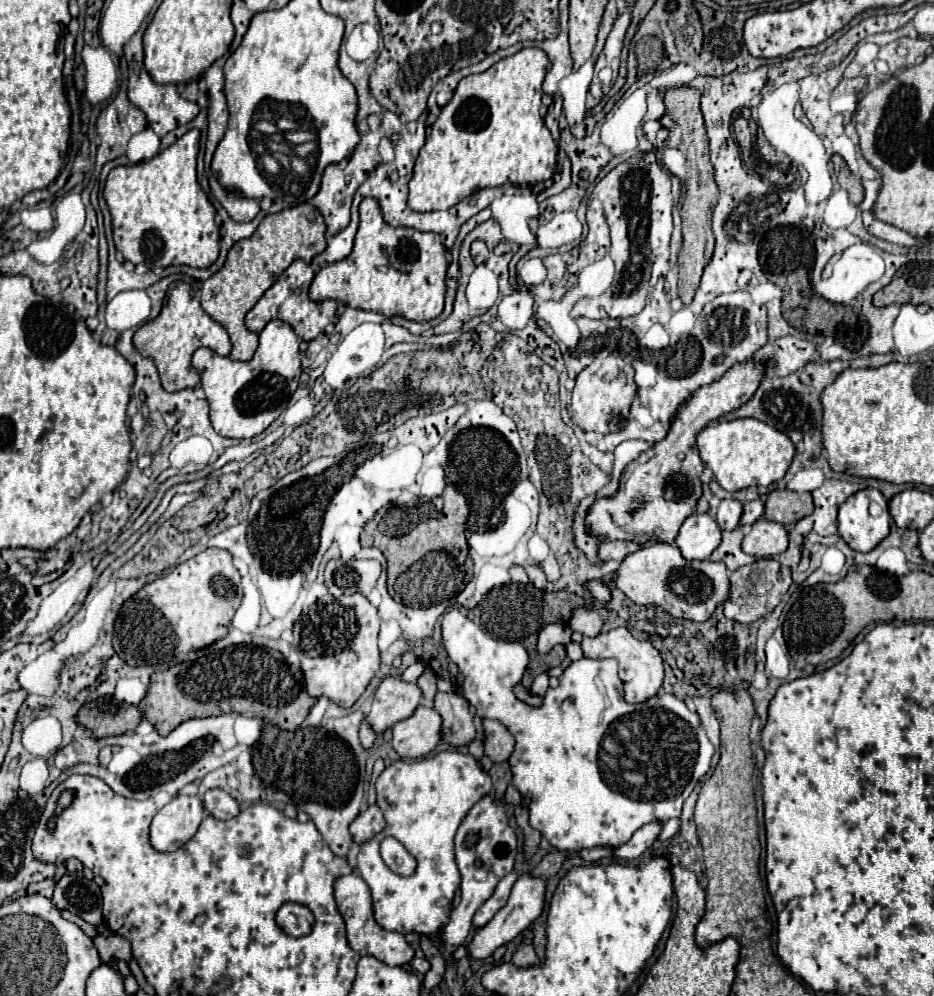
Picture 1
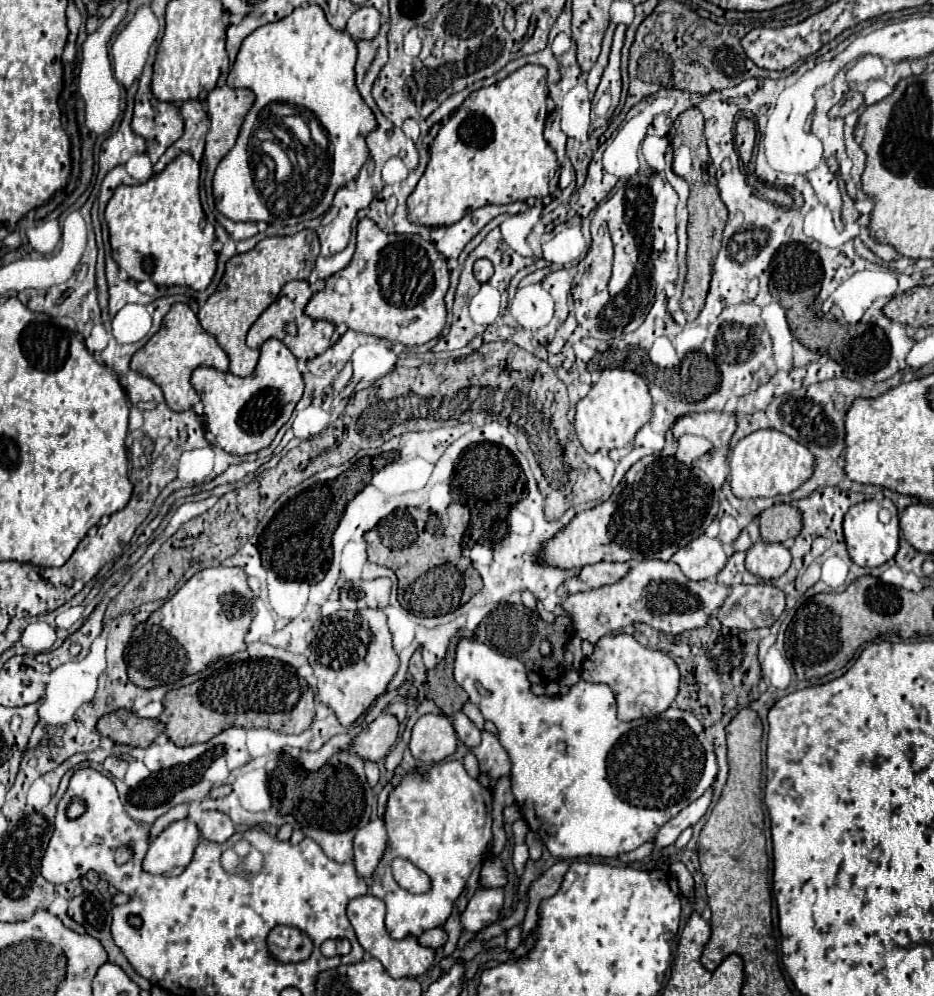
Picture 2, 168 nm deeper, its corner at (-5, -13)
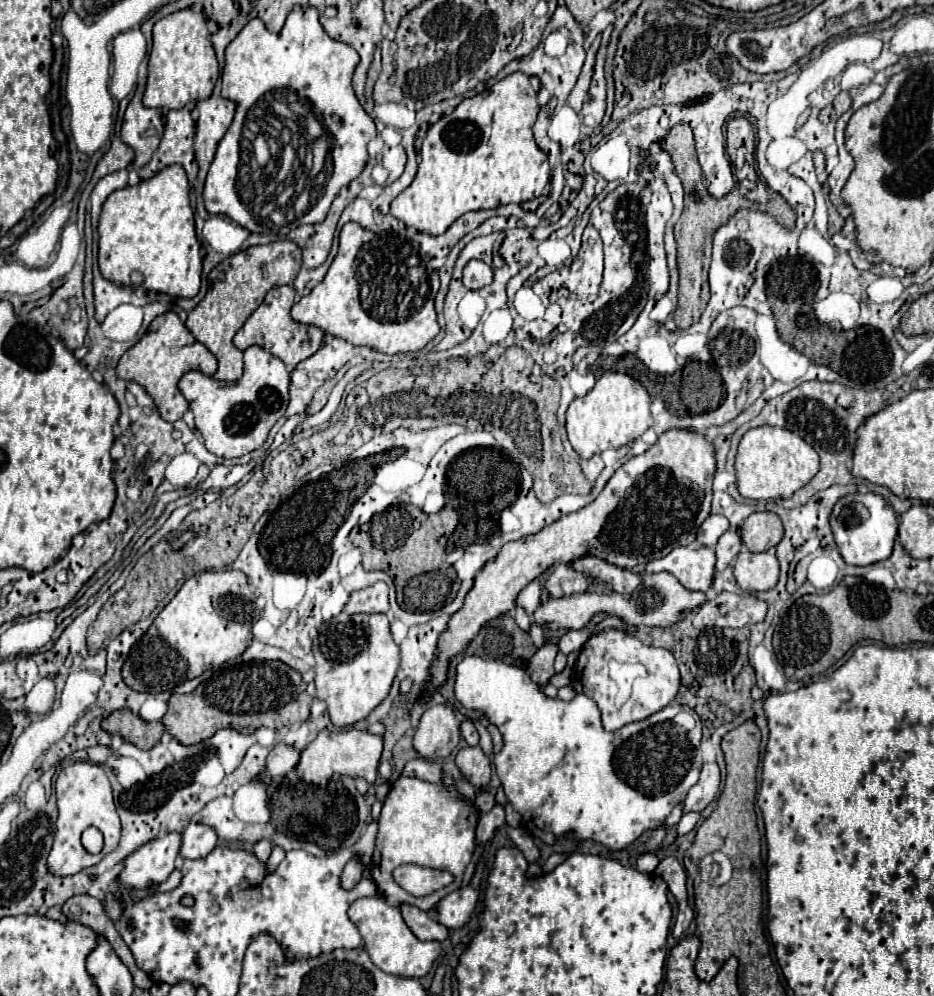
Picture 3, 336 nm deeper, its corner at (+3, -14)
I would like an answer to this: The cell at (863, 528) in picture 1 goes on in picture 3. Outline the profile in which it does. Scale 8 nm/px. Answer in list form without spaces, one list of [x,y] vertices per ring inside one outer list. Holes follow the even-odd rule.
[[[849,494],[835,504],[831,512],[831,530],[847,564],[869,566],[891,556],[897,538],[897,514],[879,494]]]

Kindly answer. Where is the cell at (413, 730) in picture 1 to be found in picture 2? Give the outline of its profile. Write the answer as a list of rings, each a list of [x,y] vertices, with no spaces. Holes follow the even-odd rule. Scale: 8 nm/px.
[[[423,715],[409,741],[409,749],[415,759],[425,765],[433,765],[453,755],[457,749],[457,733],[447,715]]]

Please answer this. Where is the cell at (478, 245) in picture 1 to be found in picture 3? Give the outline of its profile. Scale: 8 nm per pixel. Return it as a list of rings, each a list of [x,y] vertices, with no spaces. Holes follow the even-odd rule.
[[[469,260],[467,266],[463,268],[463,284],[469,290],[479,290],[491,284],[491,280],[493,280],[493,270],[481,260]]]

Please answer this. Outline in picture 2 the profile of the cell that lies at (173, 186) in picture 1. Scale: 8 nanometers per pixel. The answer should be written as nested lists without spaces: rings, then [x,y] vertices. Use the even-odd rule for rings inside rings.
[[[181,153],[171,161],[163,173],[153,175],[141,185],[121,185],[115,189],[111,201],[105,209],[105,221],[109,227],[111,255],[113,261],[135,281],[153,281],[155,285],[185,285],[197,291],[209,287],[215,269],[217,255],[213,251],[215,229],[207,223],[205,213],[199,203],[199,163],[189,155]]]

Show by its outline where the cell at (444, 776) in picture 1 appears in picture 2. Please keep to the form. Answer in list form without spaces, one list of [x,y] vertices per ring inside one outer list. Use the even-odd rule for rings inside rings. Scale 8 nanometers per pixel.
[[[461,761],[435,763],[435,765],[427,767],[427,771],[429,773],[425,775],[425,779],[419,779],[413,775],[413,771],[409,771],[405,775],[405,779],[391,791],[389,801],[387,801],[387,811],[385,811],[385,827],[389,833],[387,849],[385,849],[373,877],[367,881],[371,895],[379,897],[387,905],[385,923],[387,923],[387,931],[393,939],[401,939],[407,935],[421,935],[427,929],[441,927],[447,921],[447,917],[451,915],[455,899],[465,889],[465,883],[467,883],[471,871],[475,869],[475,865],[479,865],[483,853],[487,851],[487,847],[491,843],[493,799],[491,799],[489,789],[481,787],[479,781],[471,779]],[[397,857],[411,861],[413,865],[417,865],[421,871],[425,871],[431,877],[433,887],[429,893],[413,895],[395,883],[395,879],[391,875],[391,863]]]

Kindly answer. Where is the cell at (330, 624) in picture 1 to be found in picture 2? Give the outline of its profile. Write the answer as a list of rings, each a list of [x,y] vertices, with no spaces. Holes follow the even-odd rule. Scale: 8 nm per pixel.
[[[381,609],[337,611],[327,623],[321,623],[311,643],[309,663],[317,677],[319,701],[335,711],[341,725],[351,725],[381,693],[385,693],[399,669],[399,655],[391,645],[385,613]]]

